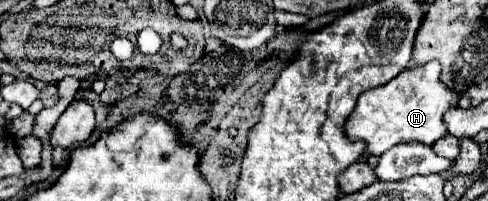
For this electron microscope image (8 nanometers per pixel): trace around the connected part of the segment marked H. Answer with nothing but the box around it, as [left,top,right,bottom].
[344,61,460,157]

